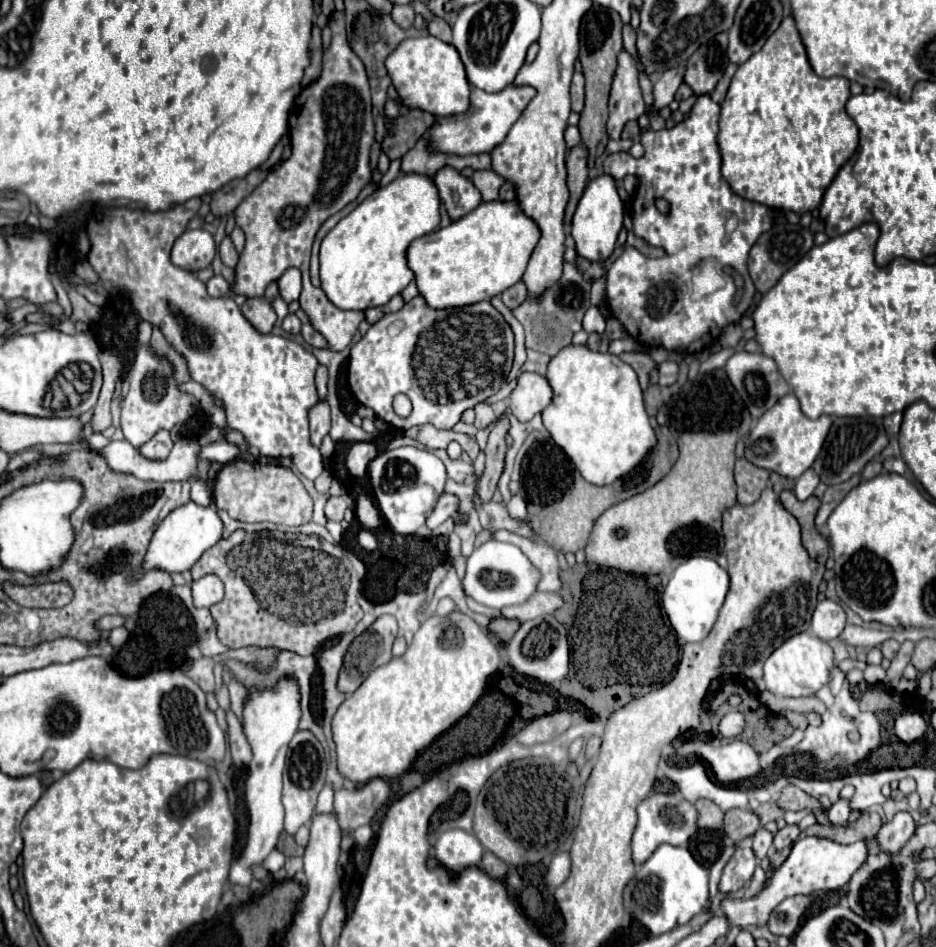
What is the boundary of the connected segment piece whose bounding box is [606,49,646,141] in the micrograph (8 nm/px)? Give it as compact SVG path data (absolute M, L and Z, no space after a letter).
M622 49L608 101L609 116L606 129L609 137L620 139L620 131L630 117L640 117L646 111L638 85L638 69L632 55Z

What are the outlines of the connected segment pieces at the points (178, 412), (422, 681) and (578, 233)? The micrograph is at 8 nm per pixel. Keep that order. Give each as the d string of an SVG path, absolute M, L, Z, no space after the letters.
M140 347L136 353L136 361L128 373L130 387L122 405L122 433L126 441L130 441L136 449L142 447L148 439L154 437L158 429L172 429L174 425L186 421L198 411L198 401L192 395L180 393L176 389L176 381L172 379L172 369L166 361L158 361L150 347Z
M454 611L448 617L434 615L424 621L402 657L376 667L366 681L344 699L332 717L332 739L336 743L338 773L352 783L368 783L368 779L396 779L408 771L416 755L426 749L440 733L462 719L476 699L484 693L486 681L500 667L500 651L486 629L468 615Z
M612 175L594 177L588 183L572 219L572 237L576 241L576 253L588 261L608 259L616 247L616 237L618 231L622 229L622 219L624 219L624 205L618 195L616 181L612 179Z

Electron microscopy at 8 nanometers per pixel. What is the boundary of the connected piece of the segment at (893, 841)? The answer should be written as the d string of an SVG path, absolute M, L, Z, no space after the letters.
M900 811L894 815L894 819L886 821L882 829L876 835L876 841L880 843L882 851L886 853L898 853L906 841L914 835L916 823L908 811Z

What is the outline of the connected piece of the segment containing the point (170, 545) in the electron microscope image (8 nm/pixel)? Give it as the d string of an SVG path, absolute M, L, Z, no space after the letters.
M192 501L182 505L182 507L176 507L160 523L160 527L154 531L140 571L130 579L136 581L146 571L152 571L152 569L162 569L162 571L168 571L168 573L184 573L200 559L200 555L206 549L216 545L220 539L222 539L222 521L220 521L214 507L200 507L200 505L192 503Z

